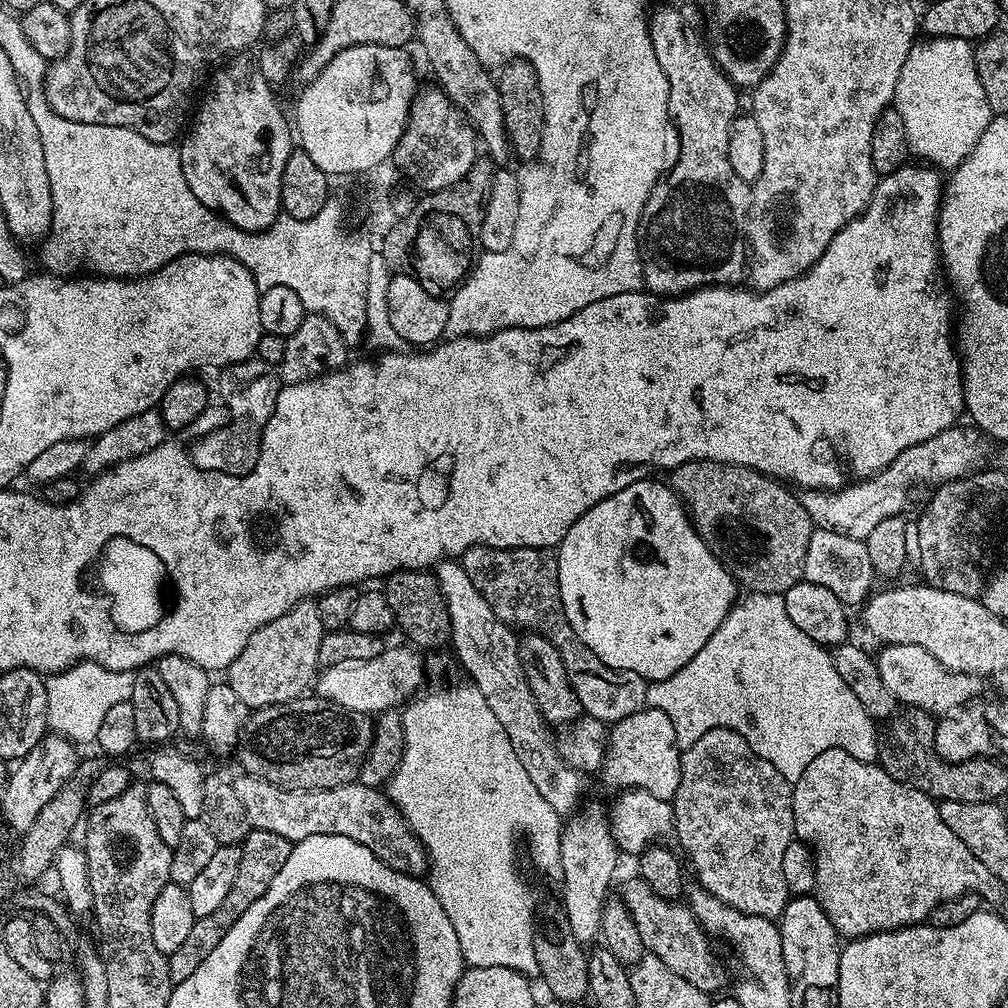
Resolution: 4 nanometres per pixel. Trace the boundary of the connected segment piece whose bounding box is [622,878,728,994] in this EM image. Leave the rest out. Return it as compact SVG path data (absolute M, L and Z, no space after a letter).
M639 878L625 882L622 899L632 912L634 926L638 926L638 935L642 937L645 949L651 955L662 958L662 962L666 962L674 974L686 978L686 982L694 982L698 990L709 994L716 994L727 982L728 972L719 954L712 949L713 941L708 933L696 921L691 907L684 905L683 908L683 903L654 894L654 890L650 890L650 886L646 886L646 882Z

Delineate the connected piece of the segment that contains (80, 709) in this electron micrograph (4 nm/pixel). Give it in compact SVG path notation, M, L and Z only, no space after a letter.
M85 660L73 664L65 672L53 672L46 680L46 706L48 707L48 726L57 736L65 736L77 745L91 745L95 741L106 714L118 702L132 699L134 694L134 675L130 672L110 670Z

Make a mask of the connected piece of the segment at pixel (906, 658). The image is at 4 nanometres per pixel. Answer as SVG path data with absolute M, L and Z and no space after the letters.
M884 644L881 652L875 653L874 659L878 674L885 683L890 694L901 705L908 708L921 708L923 712L939 718L956 711L969 700L975 700L981 695L981 677L971 676L965 672L952 672L930 650L922 650L917 644Z

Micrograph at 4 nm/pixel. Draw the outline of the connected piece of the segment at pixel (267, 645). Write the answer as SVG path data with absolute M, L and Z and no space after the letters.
M317 601L298 602L282 618L274 618L274 622L266 622L266 626L250 634L250 642L242 646L242 654L226 669L226 682L250 710L300 699L309 691L321 667L318 646L322 646L324 633Z

